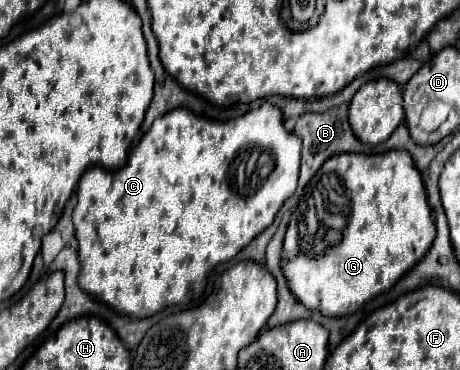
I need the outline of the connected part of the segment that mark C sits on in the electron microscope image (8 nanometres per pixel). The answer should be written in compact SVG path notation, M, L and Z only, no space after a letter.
M262 103L258 109L248 111L242 117L230 119L230 121L210 121L206 117L198 117L186 107L176 107L164 115L160 115L150 131L140 139L140 143L130 151L126 163L116 169L106 167L90 167L82 179L78 181L76 197L78 203L74 207L74 227L76 227L76 239L78 239L78 259L80 259L80 275L78 283L82 291L88 295L108 303L114 307L120 315L128 315L132 319L144 319L168 305L176 305L186 299L192 285L196 285L196 291L204 291L204 283L208 281L208 275L212 269L228 259L232 259L242 247L246 247L258 233L262 233L276 217L282 203L296 191L298 181L298 169L300 169L300 147L302 139L298 139L294 133L284 129L282 123L282 111L274 107L272 103Z

